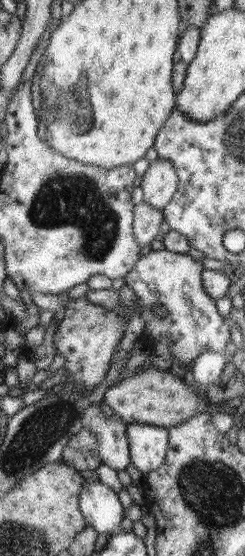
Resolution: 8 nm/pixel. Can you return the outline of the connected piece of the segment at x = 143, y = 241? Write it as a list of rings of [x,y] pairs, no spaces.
[[[146,202],[134,205],[133,209],[133,234],[137,246],[150,245],[161,231],[163,212],[152,208]]]

